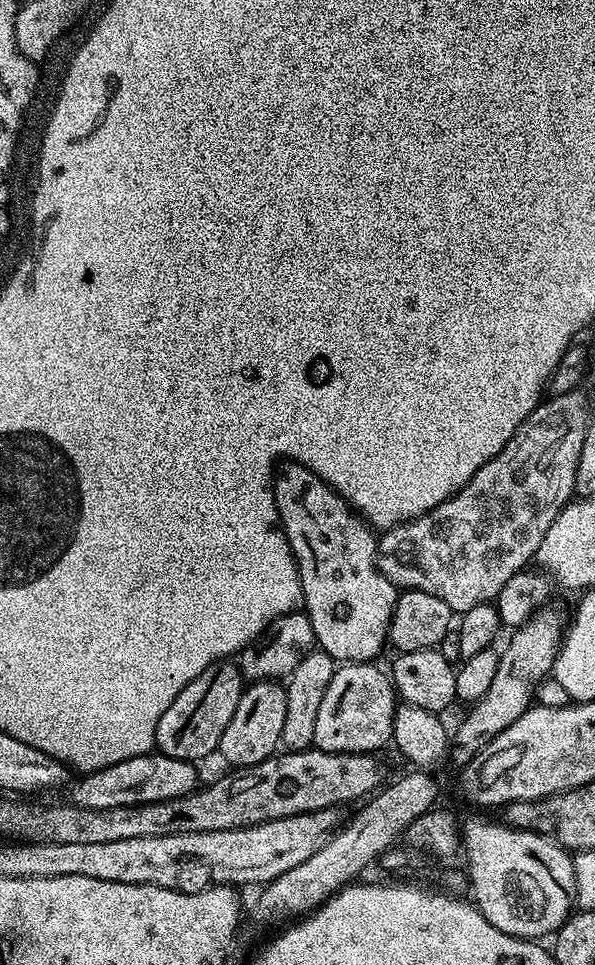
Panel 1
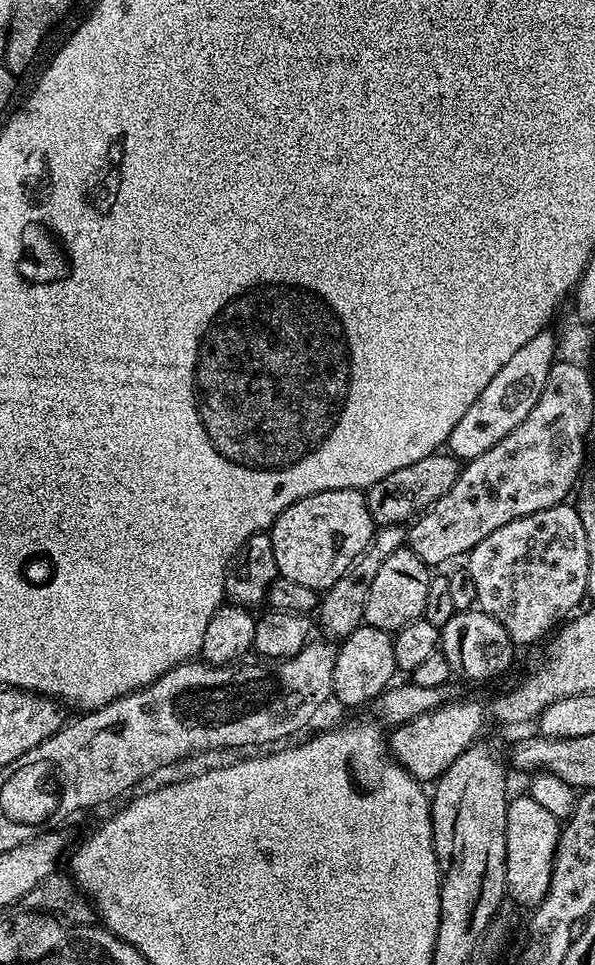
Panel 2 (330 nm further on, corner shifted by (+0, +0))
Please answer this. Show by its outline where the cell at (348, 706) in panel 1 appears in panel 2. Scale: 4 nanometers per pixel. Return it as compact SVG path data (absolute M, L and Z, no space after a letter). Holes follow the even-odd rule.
M363 623L349 636L343 637L341 644L344 645L339 645L334 662L332 691L335 699L340 699L348 708L356 708L359 704L371 705L393 683L392 675L398 672L392 636L380 628Z

